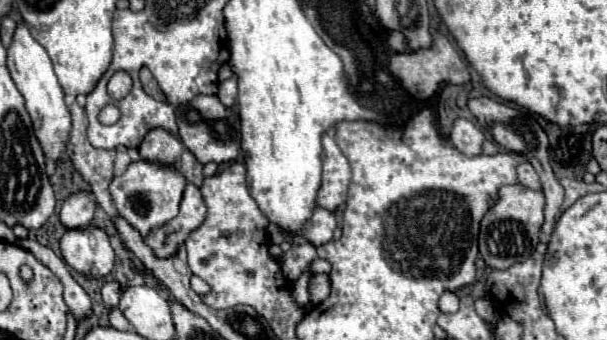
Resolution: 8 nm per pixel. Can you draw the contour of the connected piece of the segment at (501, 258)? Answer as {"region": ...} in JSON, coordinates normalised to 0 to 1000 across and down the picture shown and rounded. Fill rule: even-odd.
{"region":[[[855,538],[829,544],[822,556],[822,585],[799,626],[789,685],[789,744],[809,791],[835,791],[848,774],[858,774],[881,738],[888,715],[888,679],[898,650],[895,609],[898,579],[891,562],[868,556]]]}

